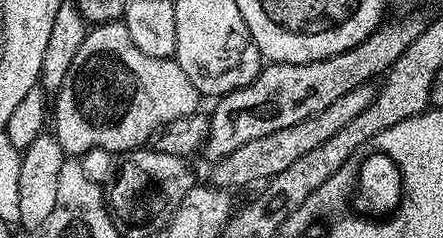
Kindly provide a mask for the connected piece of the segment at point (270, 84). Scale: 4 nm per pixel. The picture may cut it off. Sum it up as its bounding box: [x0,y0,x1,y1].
[203,16,425,160]

